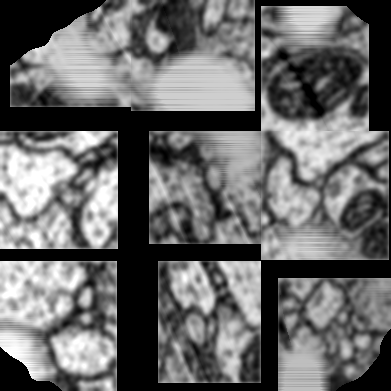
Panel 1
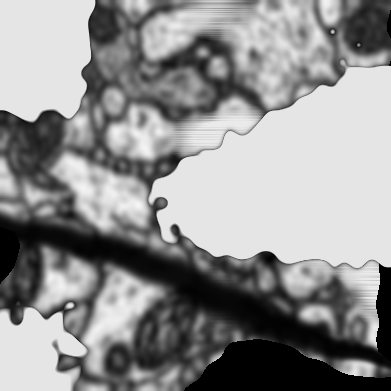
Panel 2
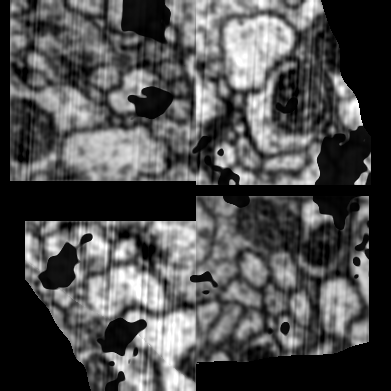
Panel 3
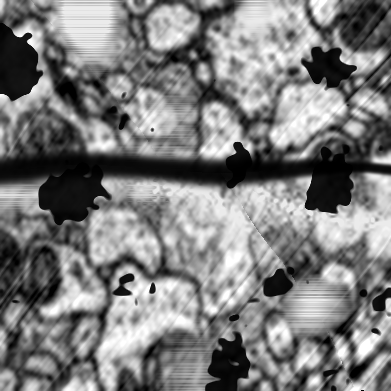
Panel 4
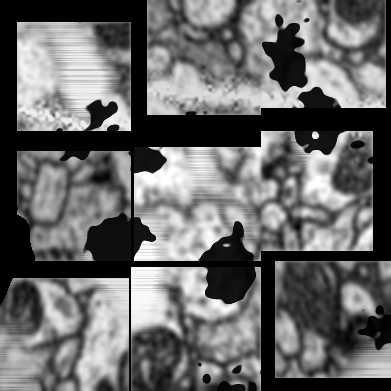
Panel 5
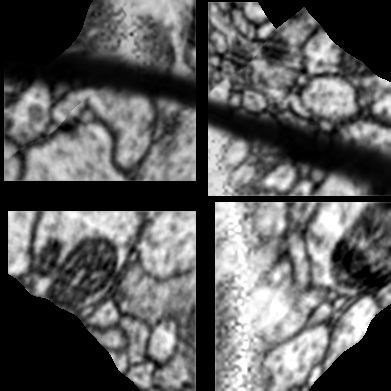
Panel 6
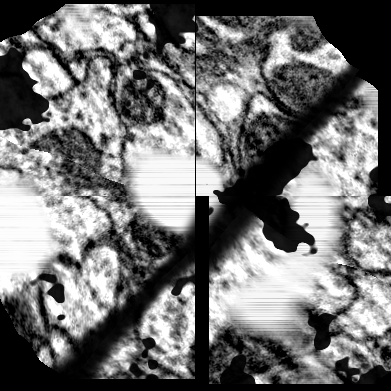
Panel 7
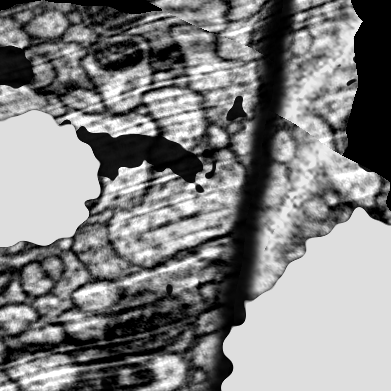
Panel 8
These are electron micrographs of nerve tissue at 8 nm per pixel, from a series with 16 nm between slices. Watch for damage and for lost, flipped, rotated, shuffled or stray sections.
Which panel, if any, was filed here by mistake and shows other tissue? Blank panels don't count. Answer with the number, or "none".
7

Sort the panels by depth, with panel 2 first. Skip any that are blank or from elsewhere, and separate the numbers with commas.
2, 4, 8, 5, 6, 1, 3

